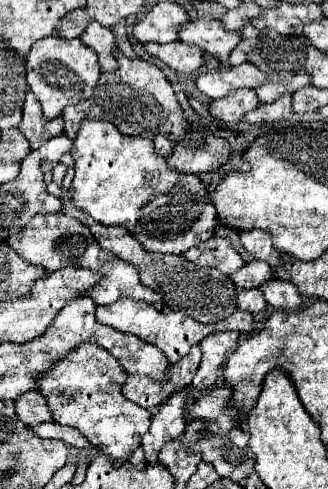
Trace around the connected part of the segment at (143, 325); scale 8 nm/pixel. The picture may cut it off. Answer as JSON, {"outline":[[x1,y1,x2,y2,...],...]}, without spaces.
{"outline":[[120,299,112,305,96,305,96,319,100,321,102,325,108,325,108,327,114,327,118,331,124,331,124,333,132,333,148,343,152,343,154,347,158,347,160,351,166,353,166,359,170,363,176,363,180,361,192,345,198,345,206,335,212,335,216,331,242,331,242,333,250,333,252,331,252,313,246,313,246,311,234,311,228,319,224,321,218,321,218,323,212,323,212,325,204,325,204,323,198,323,194,321,192,317,180,313,180,311,172,311,168,315,156,311,152,305,144,303,144,301,136,301,136,299]]}

